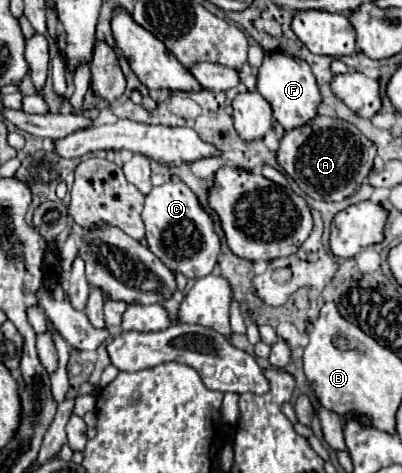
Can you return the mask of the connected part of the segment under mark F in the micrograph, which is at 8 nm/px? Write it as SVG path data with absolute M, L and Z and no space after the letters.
M281 51L267 53L263 57L261 67L255 73L257 77L257 91L263 99L271 105L273 117L283 125L283 129L295 129L305 125L313 115L317 115L317 107L321 105L321 95L315 83L315 77L305 61L293 55L285 55Z

